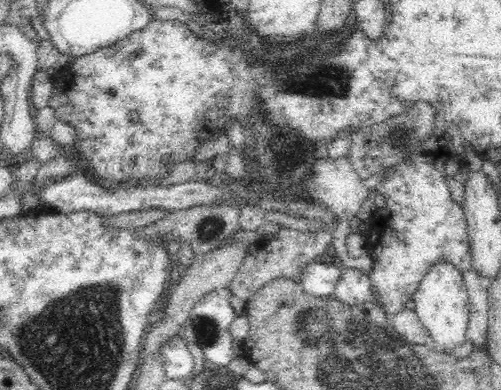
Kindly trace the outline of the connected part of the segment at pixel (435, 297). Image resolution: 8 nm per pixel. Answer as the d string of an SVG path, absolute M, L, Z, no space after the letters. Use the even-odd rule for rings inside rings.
M439 260L431 264L414 294L414 312L428 331L430 343L447 355L453 355L455 348L468 339L469 295L462 274L463 272L457 270L454 264Z

